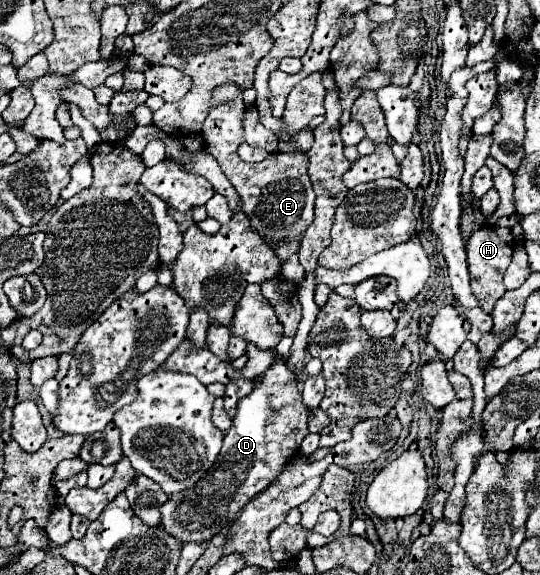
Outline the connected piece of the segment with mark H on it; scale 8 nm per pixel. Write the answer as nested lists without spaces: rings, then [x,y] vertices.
[[[484,225],[482,229],[474,231],[468,239],[466,255],[468,255],[468,269],[470,269],[470,287],[472,287],[472,295],[480,301],[480,307],[486,313],[492,313],[494,301],[498,301],[498,297],[502,297],[502,293],[506,291],[502,277],[504,277],[506,267],[510,265],[512,249],[514,249],[514,237],[510,229],[504,229],[498,225],[494,227]]]

